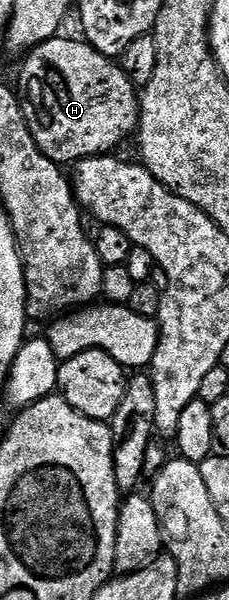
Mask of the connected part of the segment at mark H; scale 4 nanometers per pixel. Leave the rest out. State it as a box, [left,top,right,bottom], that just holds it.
[16,34,141,166]

